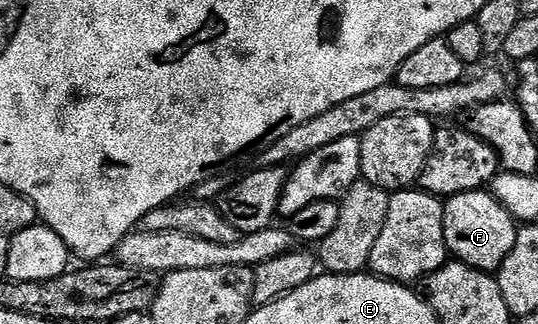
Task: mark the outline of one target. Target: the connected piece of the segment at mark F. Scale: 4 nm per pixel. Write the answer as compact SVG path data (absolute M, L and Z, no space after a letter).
M487 189L462 192L444 202L444 239L449 255L475 270L499 271L516 243L518 222Z

